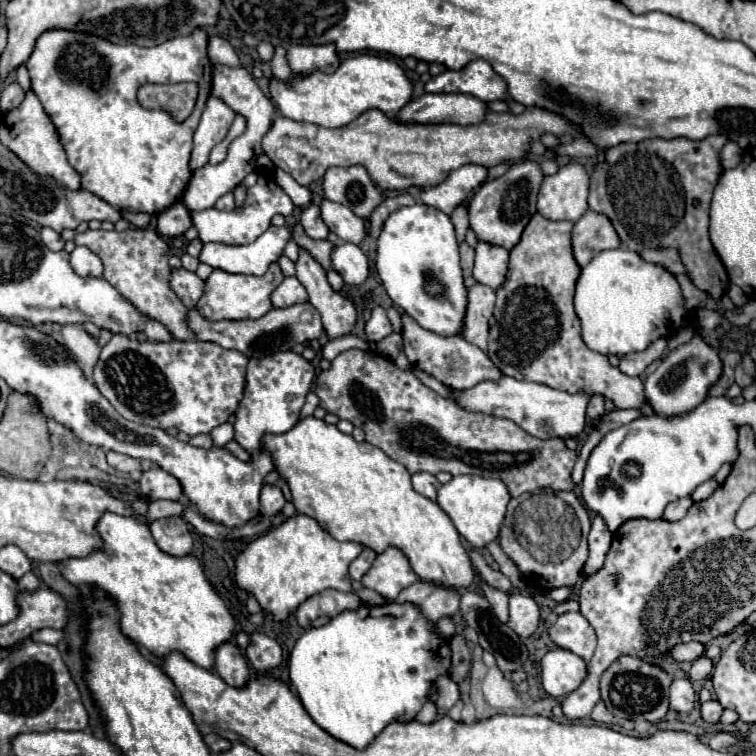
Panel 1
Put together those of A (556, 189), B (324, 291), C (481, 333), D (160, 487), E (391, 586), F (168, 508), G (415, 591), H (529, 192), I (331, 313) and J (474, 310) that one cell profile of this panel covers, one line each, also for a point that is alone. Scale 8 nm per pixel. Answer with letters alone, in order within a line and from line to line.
A
B I
C J
D
E
F
G
H

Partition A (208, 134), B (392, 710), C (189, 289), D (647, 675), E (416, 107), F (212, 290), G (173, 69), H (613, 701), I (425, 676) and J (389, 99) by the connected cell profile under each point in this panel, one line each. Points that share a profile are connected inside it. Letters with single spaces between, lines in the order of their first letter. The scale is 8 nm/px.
A
B I
C
D H
E
F
G
J

